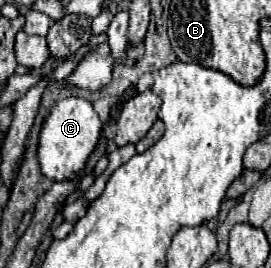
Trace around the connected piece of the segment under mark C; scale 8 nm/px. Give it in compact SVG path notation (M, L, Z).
M66 97L52 105L38 135L38 163L42 173L52 181L64 181L78 175L88 155L94 151L102 133L102 121L92 103L82 97Z

